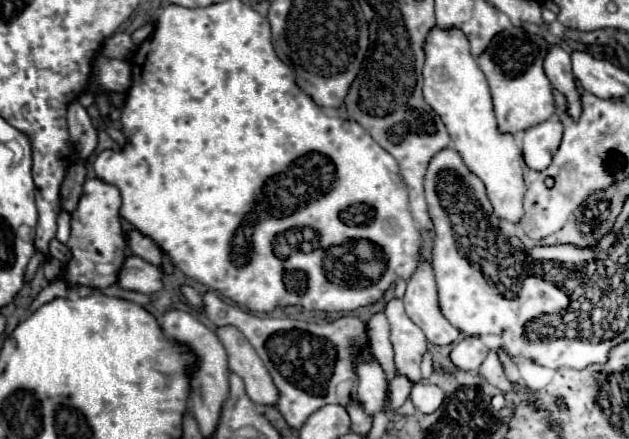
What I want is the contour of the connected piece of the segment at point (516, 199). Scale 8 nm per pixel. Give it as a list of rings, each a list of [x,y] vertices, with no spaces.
[[[433,26],[423,44],[425,66],[423,66],[423,96],[429,106],[439,114],[449,130],[451,146],[461,154],[467,168],[477,174],[485,188],[495,214],[499,218],[519,222],[523,218],[523,154],[511,134],[499,134],[493,104],[489,96],[487,80],[479,70],[475,58],[469,52],[465,34],[451,26]]]

